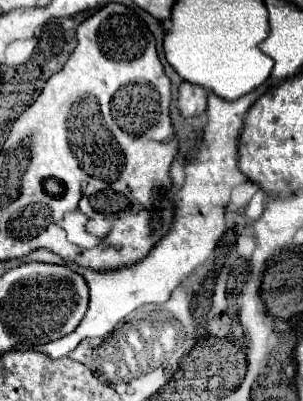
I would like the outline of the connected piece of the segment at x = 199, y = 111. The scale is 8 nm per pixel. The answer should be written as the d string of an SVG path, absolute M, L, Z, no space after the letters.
M183 81L179 87L177 101L179 101L179 109L181 109L183 117L203 115L207 109L207 91L201 89L199 85Z

